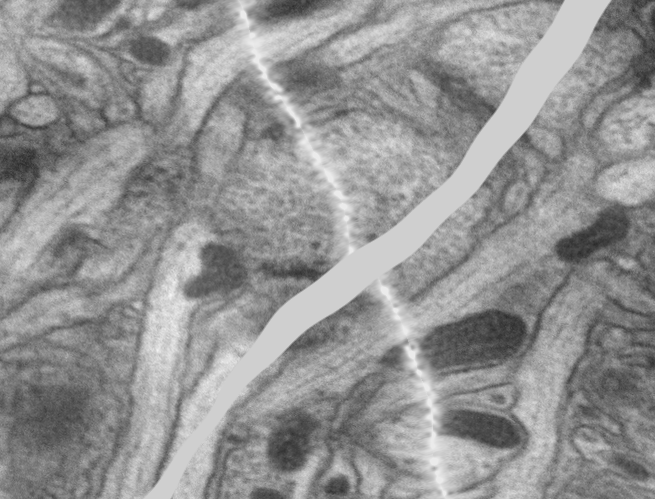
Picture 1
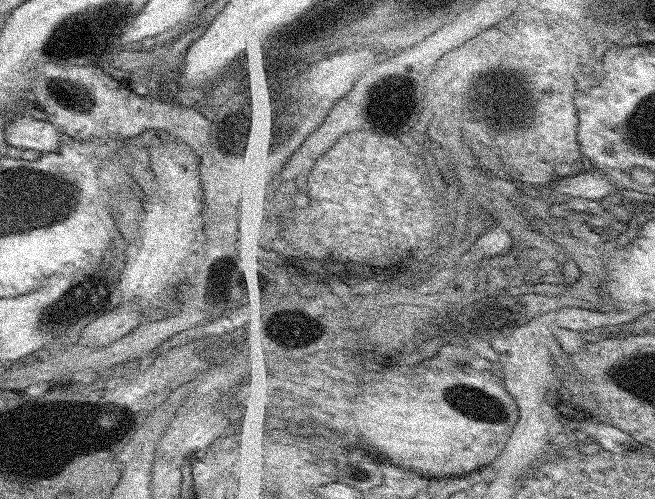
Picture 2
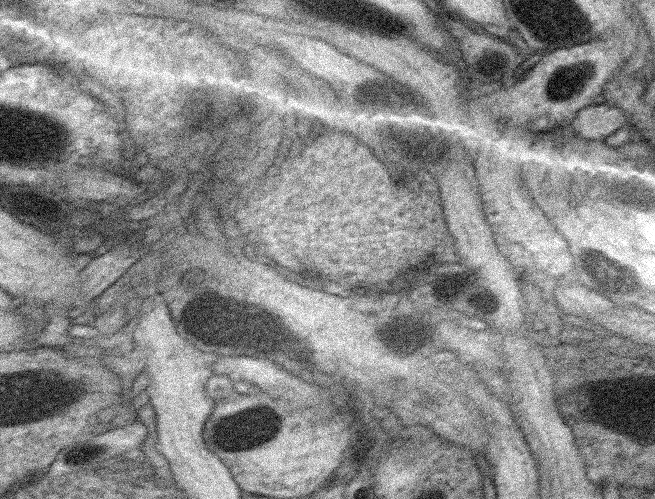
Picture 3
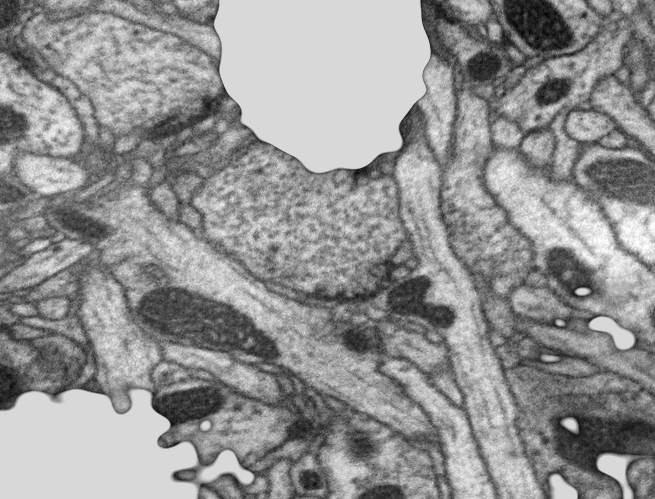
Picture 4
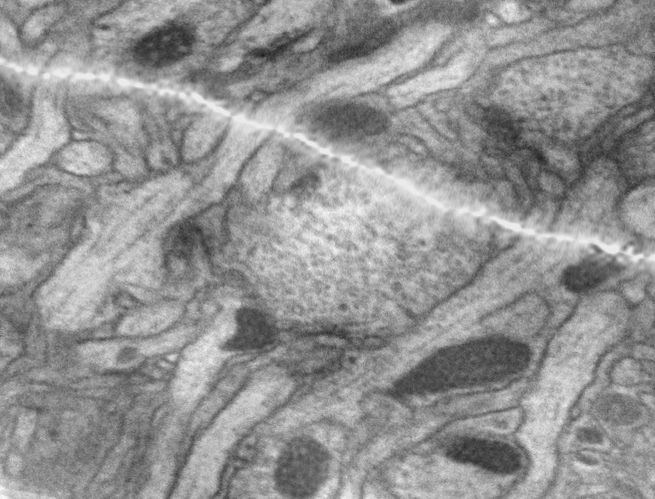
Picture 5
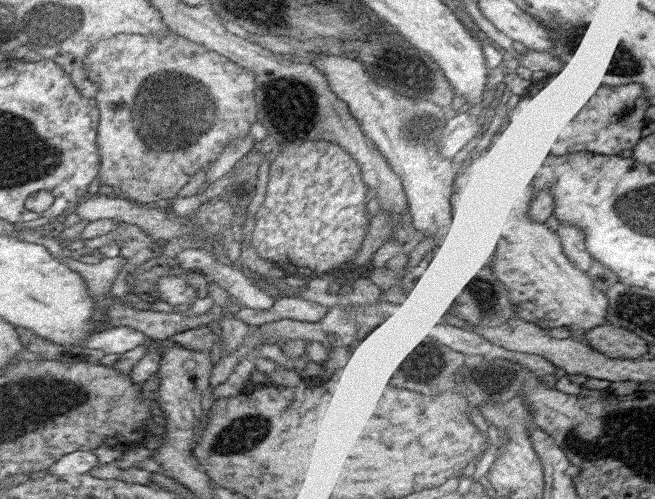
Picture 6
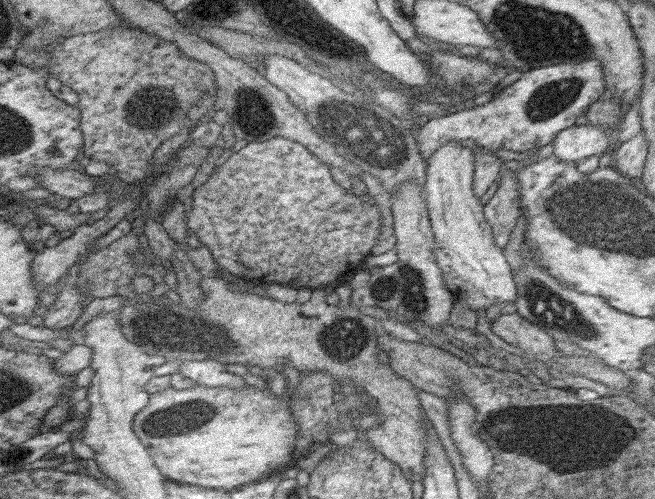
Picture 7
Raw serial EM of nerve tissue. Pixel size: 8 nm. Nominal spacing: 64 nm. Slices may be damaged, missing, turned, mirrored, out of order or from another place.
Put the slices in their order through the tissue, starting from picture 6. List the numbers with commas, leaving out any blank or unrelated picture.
6, 2, 7, 3, 4, 1, 5

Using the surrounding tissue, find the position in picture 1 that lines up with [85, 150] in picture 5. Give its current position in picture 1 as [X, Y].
[41, 103]

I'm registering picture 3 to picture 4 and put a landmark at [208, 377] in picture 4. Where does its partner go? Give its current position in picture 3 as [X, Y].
[259, 394]

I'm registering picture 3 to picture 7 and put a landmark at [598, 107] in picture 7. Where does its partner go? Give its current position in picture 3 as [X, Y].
[615, 87]

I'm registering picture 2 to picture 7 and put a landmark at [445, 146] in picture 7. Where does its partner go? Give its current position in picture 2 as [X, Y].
[177, 135]

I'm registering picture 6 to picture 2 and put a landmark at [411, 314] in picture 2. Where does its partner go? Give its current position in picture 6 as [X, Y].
[280, 330]

